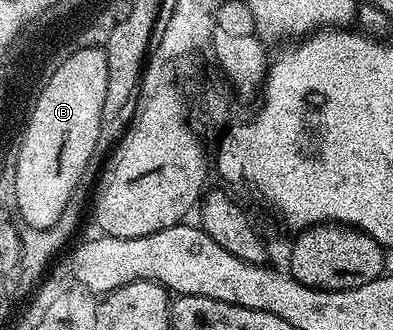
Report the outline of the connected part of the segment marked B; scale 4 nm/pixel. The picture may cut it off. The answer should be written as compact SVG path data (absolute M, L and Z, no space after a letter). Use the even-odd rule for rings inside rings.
M88 47L78 50L74 55L57 67L55 74L47 81L35 101L34 109L26 118L22 132L22 146L19 162L16 163L16 201L18 216L33 228L47 229L60 219L64 205L72 189L80 183L81 175L88 167L88 161L94 155L97 135L100 134L101 108L104 107L104 95L108 91L108 59L105 48Z

